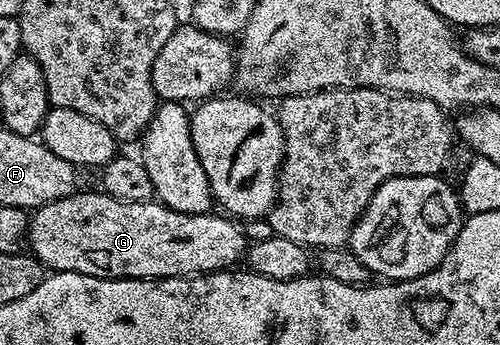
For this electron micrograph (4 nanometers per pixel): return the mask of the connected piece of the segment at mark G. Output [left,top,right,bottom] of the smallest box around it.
[26,190,249,279]

